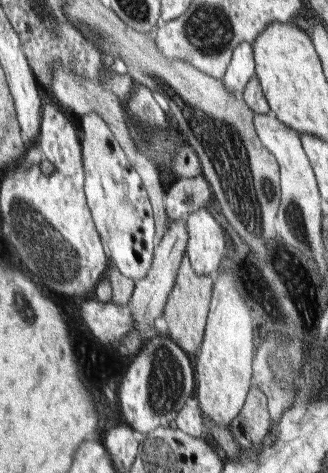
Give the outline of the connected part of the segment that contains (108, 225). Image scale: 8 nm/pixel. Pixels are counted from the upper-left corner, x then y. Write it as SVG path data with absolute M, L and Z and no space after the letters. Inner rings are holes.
M87 112L80 118L82 128L81 156L85 172L85 195L87 205L91 210L96 230L99 232L103 249L110 264L121 270L128 278L140 281L150 270L153 252L156 245L155 220L149 196L143 185L141 176L134 170L121 144L116 140L112 131L106 126L103 118L95 112Z

